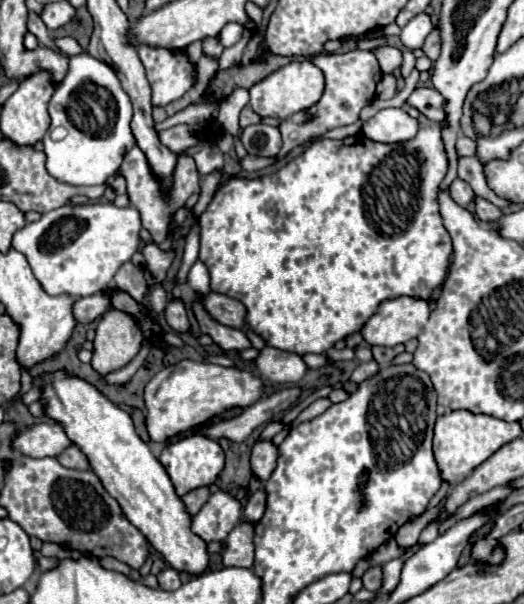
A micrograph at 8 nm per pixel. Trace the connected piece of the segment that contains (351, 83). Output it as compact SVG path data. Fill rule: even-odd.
M354 50L354 52L346 52L346 54L318 54L312 58L312 64L316 64L326 78L324 94L312 108L308 108L304 112L296 112L288 120L280 122L278 128L282 132L284 146L282 146L282 152L278 154L278 160L284 158L286 152L290 152L294 146L304 144L306 140L320 136L330 128L354 124L360 118L360 110L374 100L376 86L382 78L382 70L372 52Z

